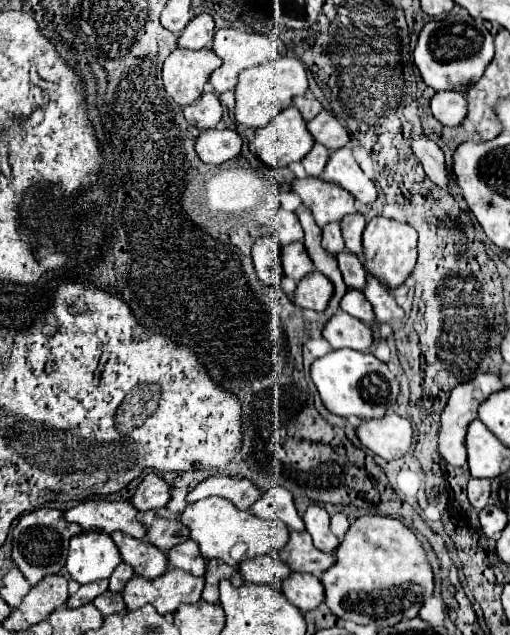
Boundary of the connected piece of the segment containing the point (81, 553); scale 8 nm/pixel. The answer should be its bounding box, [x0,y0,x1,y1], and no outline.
[66,531,120,585]

